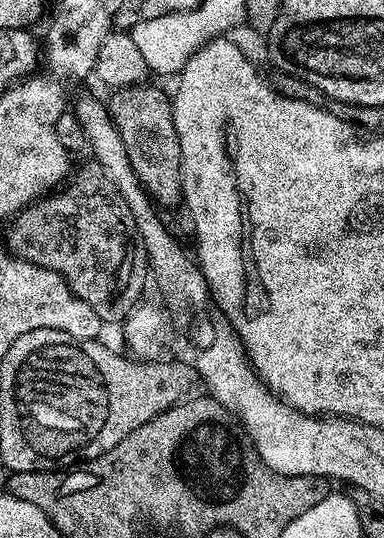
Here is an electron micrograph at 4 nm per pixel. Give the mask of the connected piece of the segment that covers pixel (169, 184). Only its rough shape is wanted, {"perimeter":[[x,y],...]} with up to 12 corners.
{"perimeter":[[116,88],[106,107],[156,206],[184,200],[172,98]]}

